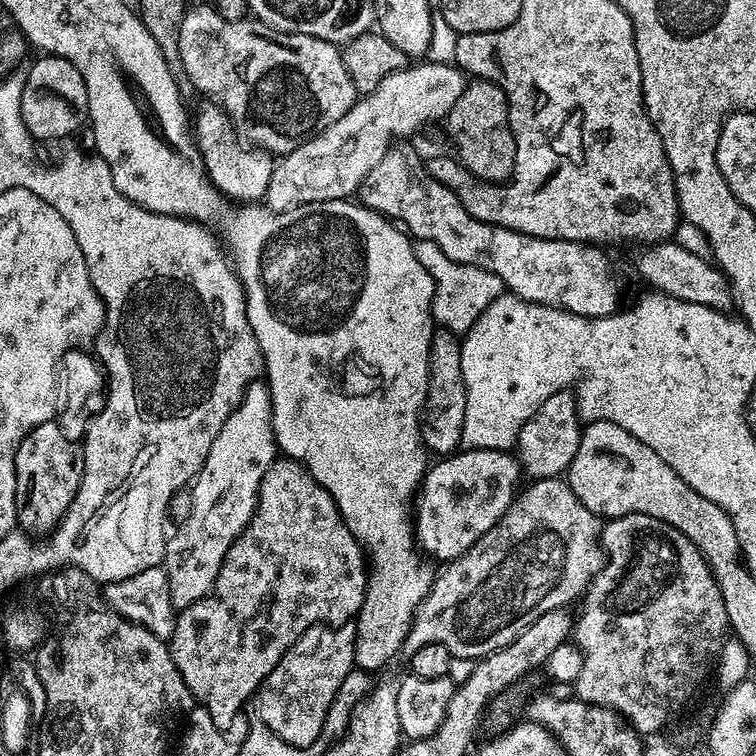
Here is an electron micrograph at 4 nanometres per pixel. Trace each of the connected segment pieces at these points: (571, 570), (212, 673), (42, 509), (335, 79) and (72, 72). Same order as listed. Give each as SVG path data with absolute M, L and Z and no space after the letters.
M533 479L528 485L530 486L525 492L523 489L513 499L511 506L506 510L506 514L502 514L502 518L498 523L490 526L490 530L486 530L486 534L482 534L482 538L478 538L478 542L474 542L470 546L470 550L466 550L457 560L445 563L439 569L436 581L432 583L432 588L428 591L428 597L420 604L420 608L416 611L416 616L412 619L412 628L408 631L408 637L402 642L399 650L401 657L410 658L415 652L422 650L422 646L441 644L442 646L446 646L446 650L452 657L477 661L489 656L491 652L496 652L499 648L505 648L510 642L514 642L514 638L518 638L518 634L522 634L529 628L532 625L532 621L542 618L542 614L546 614L555 608L564 608L571 605L571 600L576 602L583 597L588 585L599 574L600 569L604 567L606 559L600 543L601 521L590 510L586 510L586 506L582 506L582 502L578 502L574 490L570 490L567 479Z
M277 458L260 482L260 492L256 498L256 512L251 520L245 525L242 534L230 546L222 566L218 570L218 576L212 586L211 592L207 596L194 602L188 608L179 609L176 625L172 630L170 647L172 657L178 666L178 674L182 674L184 685L188 687L188 696L196 699L195 703L204 708L214 718L214 722L220 728L231 729L231 724L235 722L236 715L240 712L240 707L244 703L251 701L260 690L260 683L278 666L282 654L294 646L296 639L308 628L317 626L339 626L347 624L359 613L364 601L364 590L368 586L368 573L366 571L366 556L355 536L350 534L350 530L344 525L344 519L340 517L340 511L336 509L330 493L312 477L308 469L297 460L287 458Z
M45 422L32 428L16 448L16 522L19 531L29 537L55 533L84 473L84 457L77 441L68 436L56 422Z
M200 4L197 8L189 7L184 13L182 22L180 23L180 33L178 34L178 54L182 58L182 66L184 67L184 76L189 80L193 89L198 93L205 92L205 97L213 98L225 114L232 120L233 126L236 127L237 133L249 145L263 148L265 152L273 154L287 154L294 151L298 145L305 144L317 132L321 132L326 126L330 126L342 116L346 114L346 110L358 99L358 93L354 82L350 78L350 74L344 65L344 58L341 49L335 44L326 42L322 38L314 38L306 34L294 34L293 32L280 32L276 28L272 28L268 24L255 18L245 18L243 20L227 20L222 18L219 11L215 7L207 8L206 5Z
M44 54L32 64L28 77L24 80L24 89L18 92L20 101L20 117L37 141L56 140L59 136L68 136L80 127L85 127L88 120L88 95L86 82L82 74L61 56Z

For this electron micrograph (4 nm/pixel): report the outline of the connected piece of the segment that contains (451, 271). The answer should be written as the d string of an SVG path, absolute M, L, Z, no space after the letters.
M429 240L415 241L413 248L416 259L425 267L434 282L435 290L430 310L433 321L443 329L457 334L467 332L489 302L496 300L503 293L501 279L487 268L480 268L476 264L454 262L448 255L442 253L437 243Z

